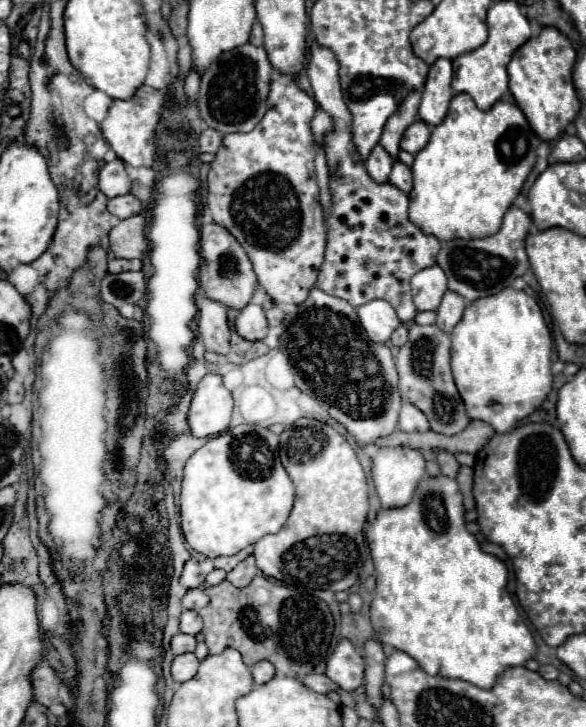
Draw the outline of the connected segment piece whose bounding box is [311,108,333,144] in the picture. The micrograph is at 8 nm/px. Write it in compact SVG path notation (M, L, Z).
M319 108L317 114L315 114L315 118L313 118L313 122L311 122L315 142L323 144L323 138L325 138L325 134L329 132L329 126L331 126L331 124L333 124L333 120L329 118L329 114L325 114L325 112Z

